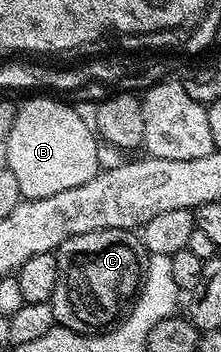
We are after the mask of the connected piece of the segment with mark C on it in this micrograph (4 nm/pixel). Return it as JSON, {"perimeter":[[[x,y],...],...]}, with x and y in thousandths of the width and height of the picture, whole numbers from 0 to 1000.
{"perimeter":[[[452,651],[416,662],[362,662],[276,690],[253,722],[262,784],[222,864],[244,881],[244,915],[258,926],[339,940],[348,952],[475,952],[570,909],[570,898],[606,875],[606,852],[652,801],[647,682],[602,653]]]}

